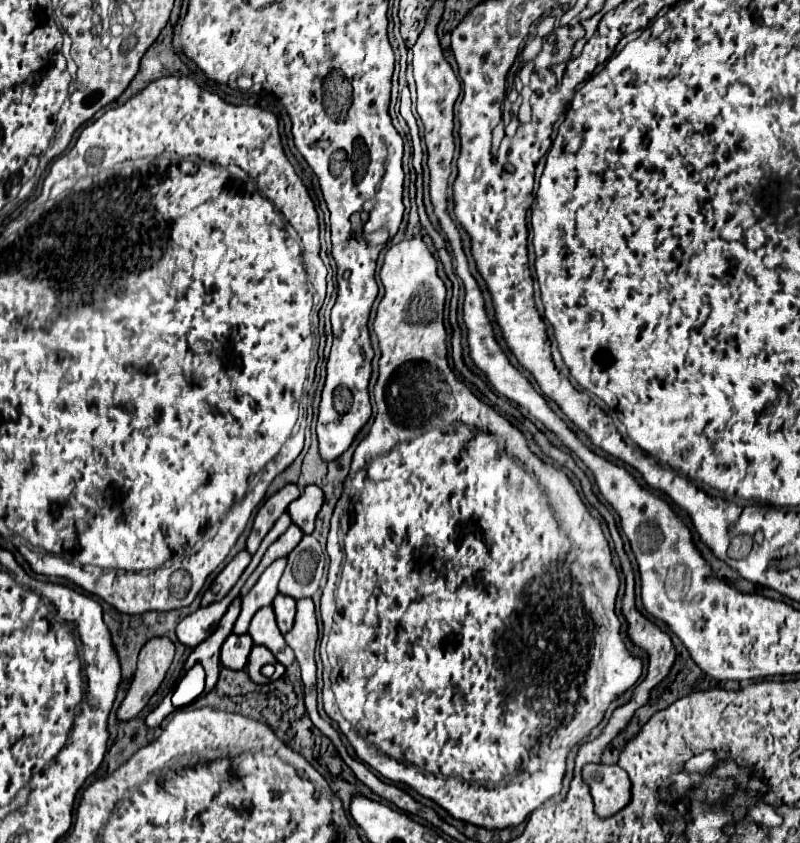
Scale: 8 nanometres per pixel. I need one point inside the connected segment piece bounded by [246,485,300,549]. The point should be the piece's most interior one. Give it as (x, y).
(274, 506)

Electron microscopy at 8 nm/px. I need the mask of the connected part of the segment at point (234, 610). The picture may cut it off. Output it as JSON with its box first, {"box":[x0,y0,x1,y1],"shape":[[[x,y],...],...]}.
{"box":[184,599,240,693],"shape":[[[236,599],[236,601],[228,607],[228,611],[224,613],[224,619],[222,619],[220,625],[216,627],[216,631],[214,631],[204,643],[200,643],[200,647],[196,647],[196,649],[188,655],[186,663],[184,663],[184,671],[188,671],[190,667],[194,667],[196,663],[200,663],[200,665],[204,667],[204,671],[206,671],[206,689],[204,689],[204,693],[208,693],[208,691],[216,685],[216,681],[218,681],[218,671],[220,671],[220,661],[218,661],[218,657],[220,657],[220,647],[222,647],[224,639],[232,633],[232,625],[234,625],[238,613],[240,613],[240,599]]]}

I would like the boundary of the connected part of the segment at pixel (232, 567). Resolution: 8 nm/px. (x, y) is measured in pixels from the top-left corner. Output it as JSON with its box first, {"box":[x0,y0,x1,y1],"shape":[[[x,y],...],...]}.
{"box":[216,551,250,599],"shape":[[[240,551],[240,553],[222,569],[222,573],[216,577],[216,583],[222,587],[220,593],[218,593],[218,599],[222,599],[222,597],[234,587],[234,583],[238,581],[238,577],[242,575],[242,571],[248,567],[248,563],[250,563],[250,553],[248,553],[248,551]]]}

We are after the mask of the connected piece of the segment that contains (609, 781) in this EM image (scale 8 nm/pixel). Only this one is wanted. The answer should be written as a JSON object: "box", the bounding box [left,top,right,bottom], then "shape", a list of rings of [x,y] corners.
{"box":[582,765,630,817],"shape":[[[586,765],[582,775],[590,785],[598,817],[612,817],[630,803],[630,779],[618,765]]]}

